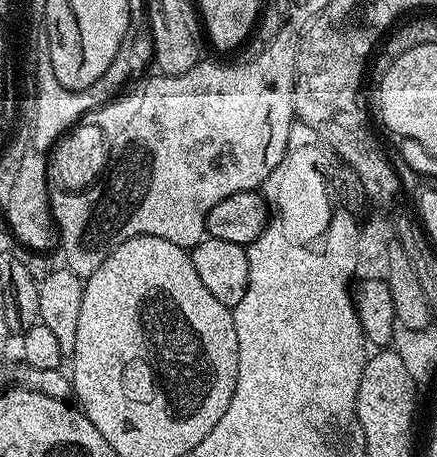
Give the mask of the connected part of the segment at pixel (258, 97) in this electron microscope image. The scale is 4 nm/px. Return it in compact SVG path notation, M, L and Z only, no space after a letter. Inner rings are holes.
M281 33L273 45L268 46L269 48L265 51L257 50L262 61L217 65L214 61L202 59L191 69L184 71L184 75L176 75L175 77L147 76L145 78L147 81L135 93L127 92L111 101L109 105L102 106L101 116L97 117L97 121L104 127L104 148L102 149L104 157L102 157L98 171L86 183L82 183L78 187L54 187L50 193L50 211L54 214L54 222L58 224L60 250L62 249L62 257L66 260L63 261L65 268L71 269L76 276L83 279L90 277L98 270L100 263L104 263L106 256L116 246L133 237L168 239L168 243L176 243L176 247L189 251L198 245L203 237L207 236L208 211L212 211L212 207L216 207L216 203L220 203L220 199L228 199L228 195L236 195L240 191L248 191L249 189L258 191L265 186L268 175L272 175L272 171L280 163L280 159L284 159L288 147L288 131L296 123L294 74L298 68L298 62L293 57L294 33Z

